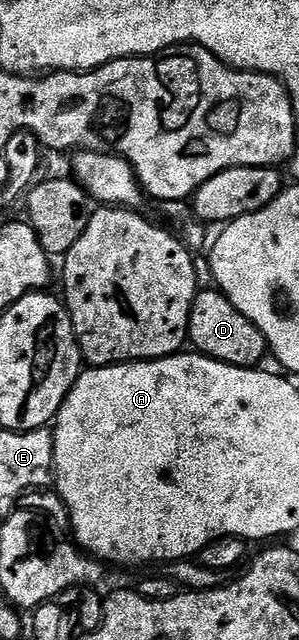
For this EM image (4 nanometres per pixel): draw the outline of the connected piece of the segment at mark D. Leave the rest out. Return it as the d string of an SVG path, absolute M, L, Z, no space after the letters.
M216 288L202 289L193 302L193 311L189 317L190 343L194 342L196 349L206 358L217 358L232 366L256 367L257 362L264 354L267 354L267 343L263 332L235 308L235 304L226 294L222 294Z

